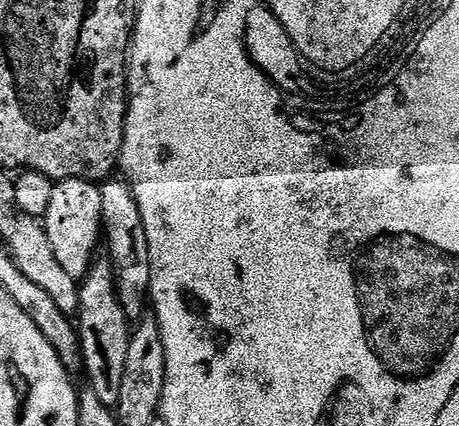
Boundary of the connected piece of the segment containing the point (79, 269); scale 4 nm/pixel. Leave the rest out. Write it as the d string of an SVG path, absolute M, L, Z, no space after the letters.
M70 178L61 180L52 189L50 206L46 214L42 217L42 223L46 234L50 238L50 246L54 249L54 256L58 258L66 274L74 278L77 282L83 281L89 272L93 271L94 264L92 259L96 256L96 247L101 247L102 233L104 231L104 214L102 212L102 194L100 193L101 185L99 183L83 180L82 178Z

